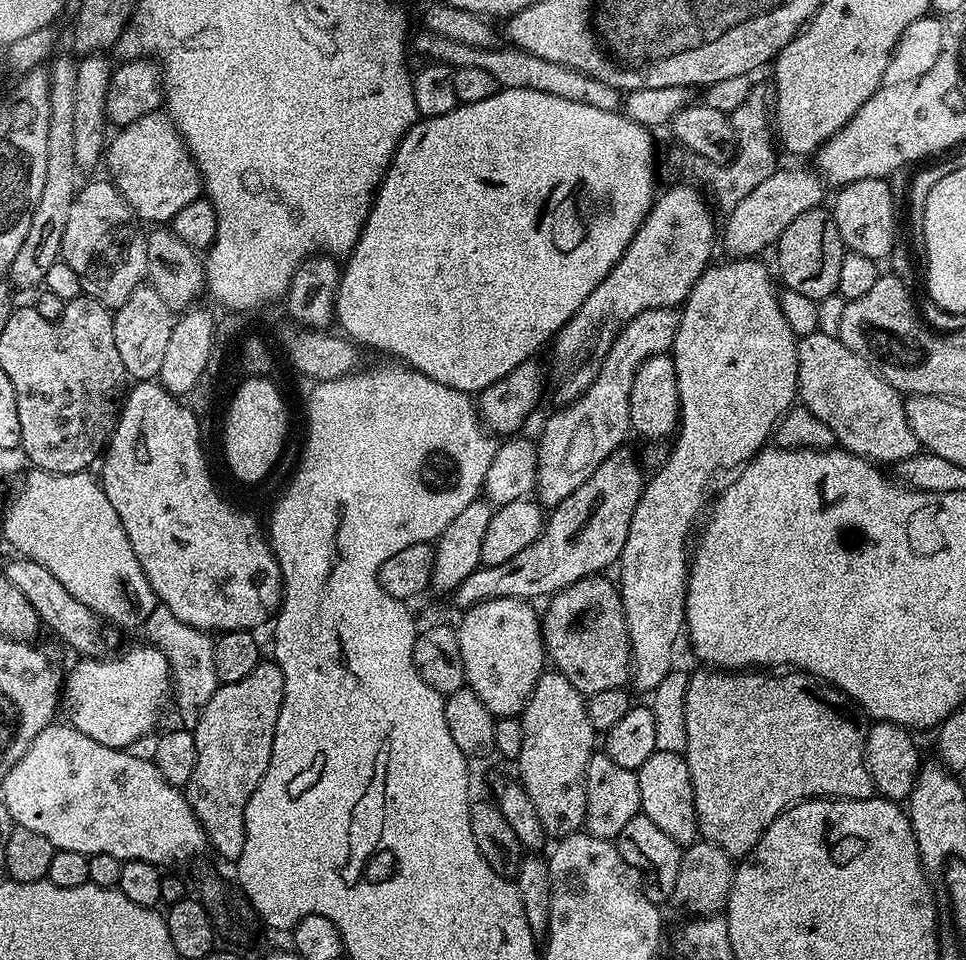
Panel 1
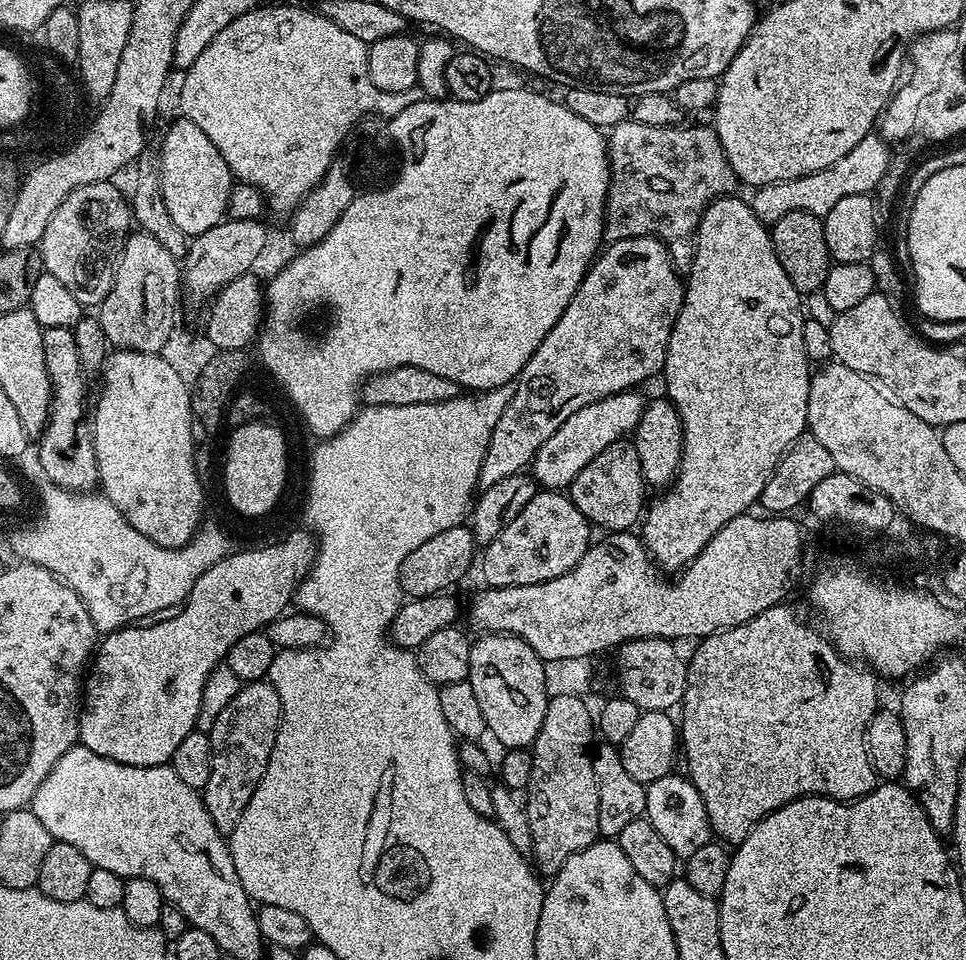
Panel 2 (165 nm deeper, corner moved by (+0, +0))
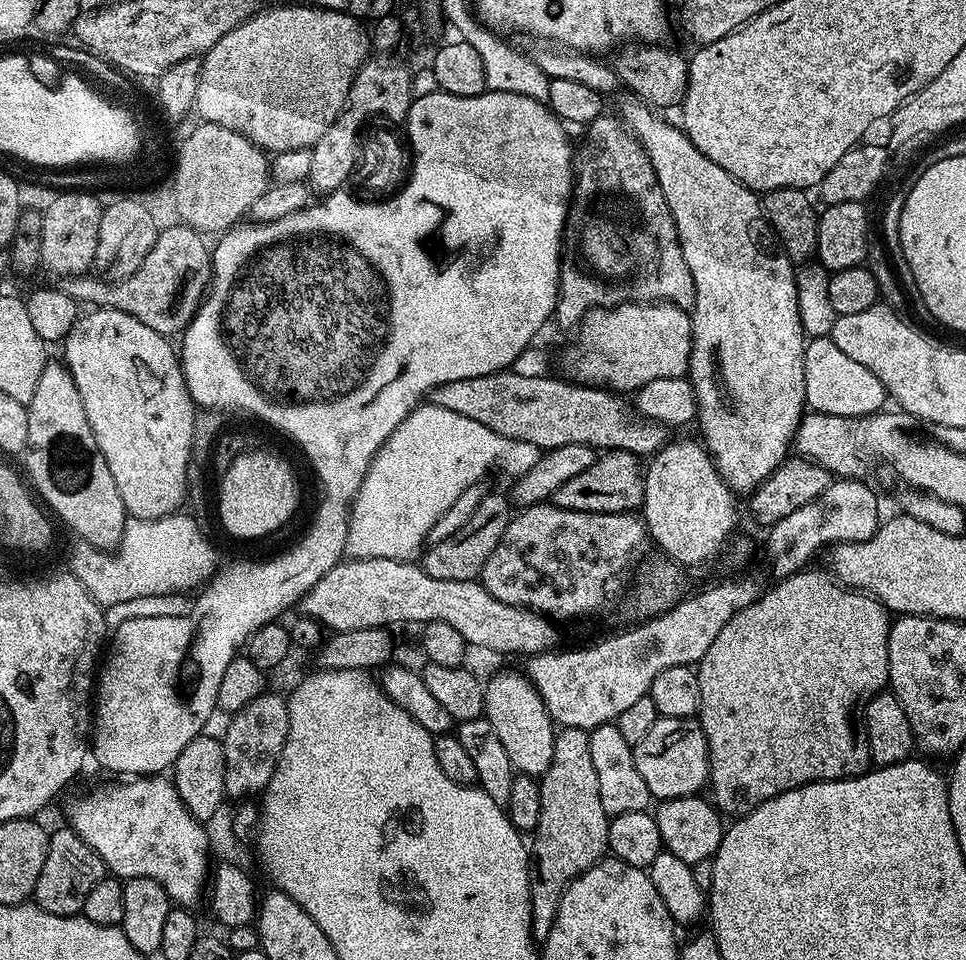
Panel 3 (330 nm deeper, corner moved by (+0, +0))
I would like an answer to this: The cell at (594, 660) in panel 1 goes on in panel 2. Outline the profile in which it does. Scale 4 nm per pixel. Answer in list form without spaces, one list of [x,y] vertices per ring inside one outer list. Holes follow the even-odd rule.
[[[659,636],[621,644],[615,653],[616,672],[620,675],[619,695],[630,698],[641,712],[668,712],[675,704],[677,707],[684,699],[688,665],[676,648],[679,647],[673,641],[661,640]]]

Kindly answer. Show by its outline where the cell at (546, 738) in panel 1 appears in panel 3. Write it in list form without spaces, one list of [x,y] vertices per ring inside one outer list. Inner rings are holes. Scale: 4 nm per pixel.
[[[560,728],[554,742],[552,764],[540,780],[542,814],[530,840],[530,906],[532,935],[543,942],[554,926],[558,904],[564,891],[608,852],[608,812],[598,794],[598,773],[590,758],[588,732]]]

